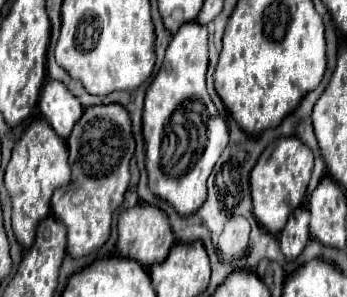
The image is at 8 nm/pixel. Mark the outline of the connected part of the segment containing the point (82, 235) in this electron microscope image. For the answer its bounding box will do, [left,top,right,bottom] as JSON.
[51,104,135,258]

